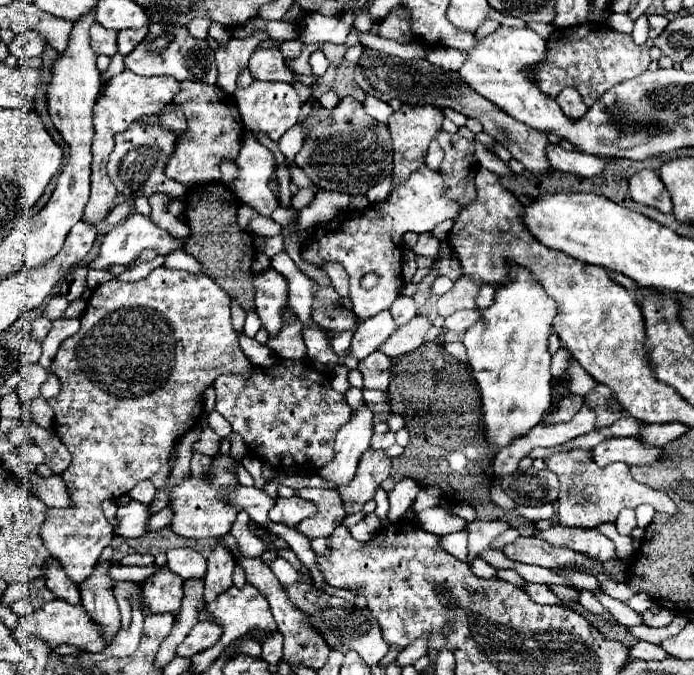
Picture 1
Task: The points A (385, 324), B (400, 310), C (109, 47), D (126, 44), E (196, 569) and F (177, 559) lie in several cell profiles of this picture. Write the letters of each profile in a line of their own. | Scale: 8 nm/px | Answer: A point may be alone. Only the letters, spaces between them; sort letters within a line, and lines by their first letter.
A
B
C
D
E F

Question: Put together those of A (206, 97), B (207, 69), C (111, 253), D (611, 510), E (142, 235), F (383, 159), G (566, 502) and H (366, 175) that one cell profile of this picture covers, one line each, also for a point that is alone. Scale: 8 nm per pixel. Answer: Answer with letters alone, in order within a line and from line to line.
A
B
C E
D G
F H

